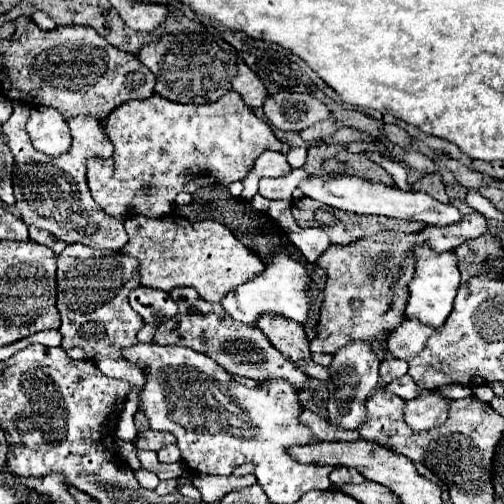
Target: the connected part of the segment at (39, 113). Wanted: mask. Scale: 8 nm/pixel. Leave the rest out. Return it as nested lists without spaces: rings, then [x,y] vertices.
[[[34,107],[26,123],[34,149],[44,155],[60,157],[70,151],[72,135],[64,117],[54,107]]]

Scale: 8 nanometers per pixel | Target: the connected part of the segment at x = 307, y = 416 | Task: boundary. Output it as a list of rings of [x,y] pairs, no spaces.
[[[304,409],[302,411],[302,417],[298,417],[302,421],[302,425],[306,425],[312,433],[312,437],[316,441],[358,441],[358,431],[344,431],[344,429],[338,429],[334,425],[330,425],[328,419],[320,417],[318,413],[310,411],[310,409]]]

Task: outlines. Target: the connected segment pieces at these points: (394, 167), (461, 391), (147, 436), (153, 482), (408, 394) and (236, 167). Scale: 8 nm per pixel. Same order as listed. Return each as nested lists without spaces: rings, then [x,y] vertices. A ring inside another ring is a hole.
[[[364,153],[370,161],[374,161],[374,163],[379,164],[381,167],[383,167],[393,178],[395,187],[405,190],[408,186],[408,183],[406,181],[407,179],[407,171],[405,167],[402,164],[399,164],[395,161],[382,159],[378,153]]]
[[[446,385],[442,389],[438,389],[442,395],[450,397],[450,399],[462,399],[462,397],[468,397],[472,395],[472,389],[470,387],[464,387],[464,385]]]
[[[144,431],[136,439],[136,447],[150,449],[150,451],[158,451],[168,443],[176,443],[174,435],[172,433],[162,433],[162,431]]]
[[[138,469],[138,471],[134,471],[134,475],[136,475],[138,483],[140,483],[144,489],[156,489],[156,487],[158,487],[158,483],[160,483],[160,479],[158,479],[154,473],[150,473],[150,471],[144,471],[144,469]]]
[[[404,375],[404,377],[400,377],[398,381],[390,381],[390,383],[386,385],[386,389],[388,389],[390,393],[406,399],[406,401],[408,401],[408,399],[416,399],[416,397],[420,395],[420,387],[412,381],[410,375]]]
[[[224,93],[218,101],[206,105],[182,105],[158,95],[152,95],[144,101],[128,101],[116,107],[102,121],[104,135],[114,145],[114,153],[110,159],[100,161],[100,181],[88,181],[94,201],[114,219],[130,219],[134,215],[144,215],[150,219],[166,217],[172,213],[172,205],[178,193],[194,193],[200,187],[228,187],[234,181],[246,177],[252,169],[254,161],[264,151],[280,151],[282,143],[272,133],[270,125],[254,115],[252,109],[244,105],[238,93]],[[140,189],[152,189],[150,193],[142,193]]]

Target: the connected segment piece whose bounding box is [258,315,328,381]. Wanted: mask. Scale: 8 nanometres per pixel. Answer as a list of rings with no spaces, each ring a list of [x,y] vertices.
[[[264,315],[258,321],[258,327],[262,333],[270,339],[270,343],[286,357],[294,361],[294,365],[302,367],[302,371],[314,379],[326,381],[328,379],[328,369],[322,365],[316,365],[310,359],[310,349],[308,349],[308,337],[302,329],[300,323],[294,323],[286,317],[280,315]]]

